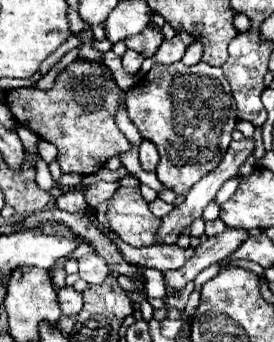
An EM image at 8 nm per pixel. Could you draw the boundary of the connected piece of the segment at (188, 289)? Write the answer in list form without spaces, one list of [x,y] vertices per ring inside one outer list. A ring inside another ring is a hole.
[[[188,282],[180,292],[176,292],[176,294],[166,294],[166,298],[164,298],[164,304],[166,304],[166,308],[176,308],[176,310],[180,310],[180,312],[184,312],[184,308],[186,308],[186,302],[188,302],[188,296],[194,291],[194,283]]]

